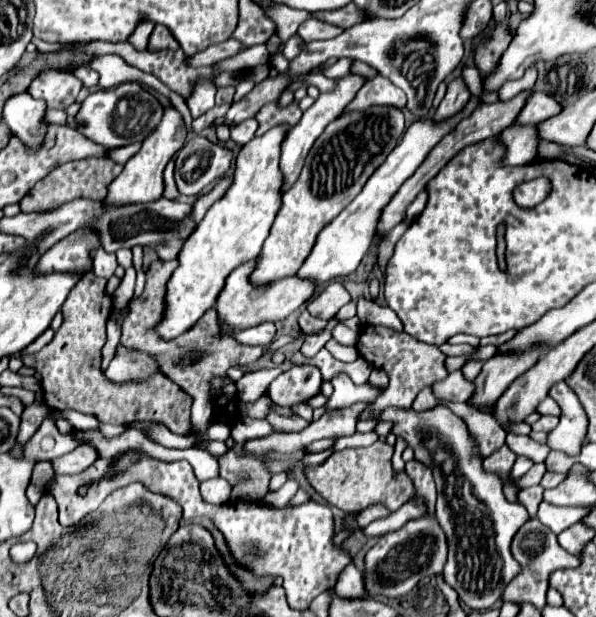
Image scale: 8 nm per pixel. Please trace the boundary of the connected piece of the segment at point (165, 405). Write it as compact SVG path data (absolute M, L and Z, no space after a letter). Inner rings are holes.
M85 273L71 289L63 303L63 325L53 341L35 355L21 355L25 365L31 365L41 375L43 399L51 409L73 409L79 413L97 415L101 423L129 425L133 421L163 423L169 431L185 435L191 427L193 398L162 373L147 381L115 385L101 371L101 347L105 345L105 327L113 311L113 297L107 295L107 279L95 273Z

